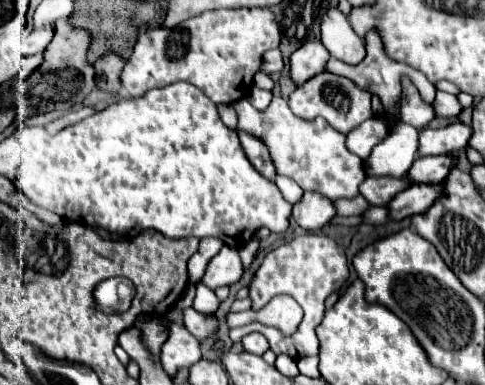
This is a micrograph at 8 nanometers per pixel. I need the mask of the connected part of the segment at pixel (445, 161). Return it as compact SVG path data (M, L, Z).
M453 155L417 157L417 161L409 169L409 177L413 183L443 183L449 171L455 167L455 163L457 159Z

